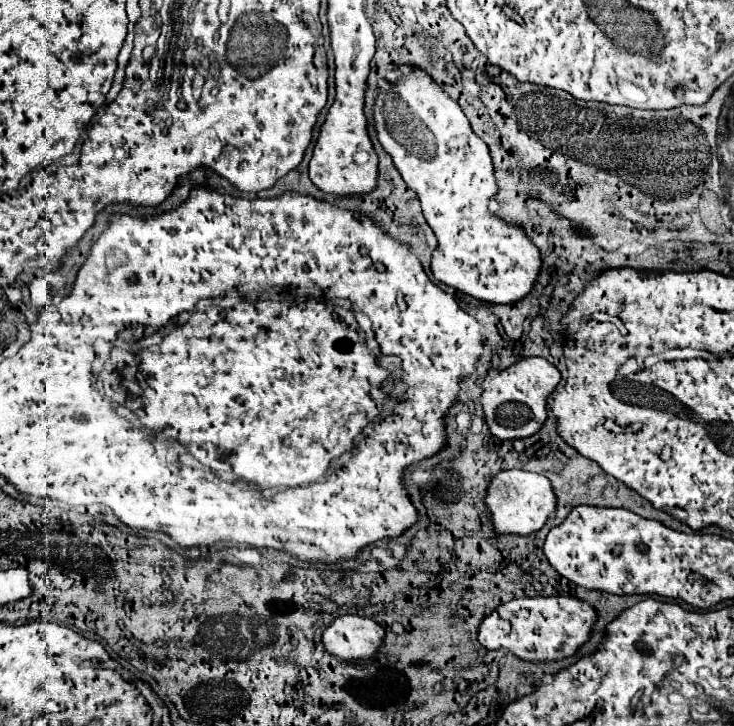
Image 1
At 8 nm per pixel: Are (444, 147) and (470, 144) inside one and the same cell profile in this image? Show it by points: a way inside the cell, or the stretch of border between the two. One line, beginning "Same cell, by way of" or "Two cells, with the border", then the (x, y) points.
Same cell, by way of (442, 156), (473, 162), (477, 147)

